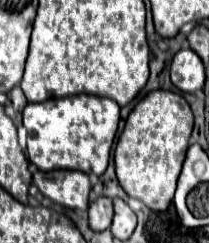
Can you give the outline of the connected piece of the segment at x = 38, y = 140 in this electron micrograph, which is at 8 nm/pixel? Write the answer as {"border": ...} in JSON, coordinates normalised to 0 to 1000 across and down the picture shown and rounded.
{"border":[[[335,391],[297,407],[230,407],[211,424],[134,424],[115,449],[115,523],[134,531],[134,654],[201,704],[249,695],[364,695],[392,712],[488,720],[517,687],[526,605],[555,564],[574,498],[574,440],[536,407],[459,391]]]}

